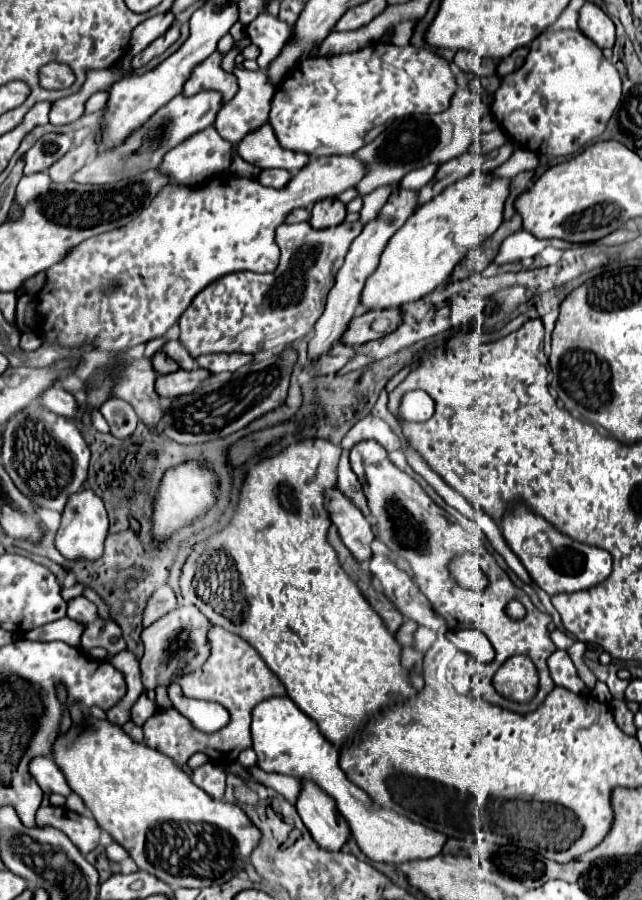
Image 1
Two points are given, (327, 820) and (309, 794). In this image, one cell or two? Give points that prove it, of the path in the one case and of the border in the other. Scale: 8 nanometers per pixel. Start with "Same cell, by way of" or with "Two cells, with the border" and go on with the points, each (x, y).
Same cell, by way of (319, 805)

